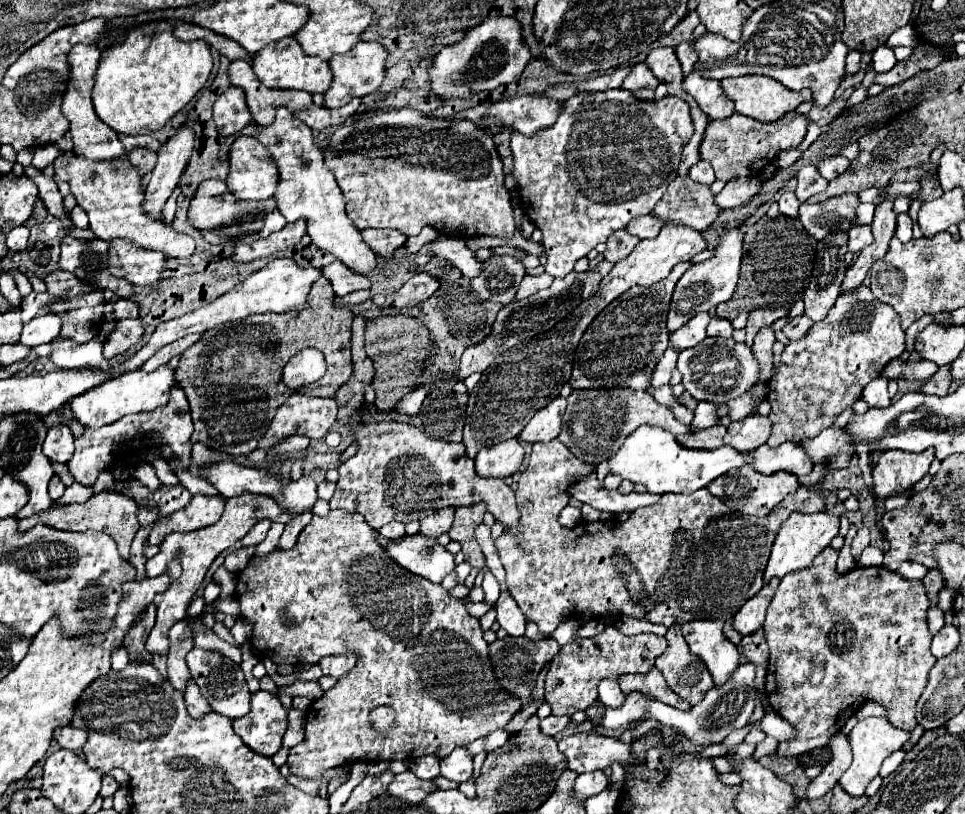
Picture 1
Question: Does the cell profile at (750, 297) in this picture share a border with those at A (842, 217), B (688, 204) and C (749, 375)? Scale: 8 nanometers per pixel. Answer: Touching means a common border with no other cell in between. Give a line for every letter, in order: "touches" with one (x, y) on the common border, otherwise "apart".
A: touches (806, 230)
B: apart
C: apart

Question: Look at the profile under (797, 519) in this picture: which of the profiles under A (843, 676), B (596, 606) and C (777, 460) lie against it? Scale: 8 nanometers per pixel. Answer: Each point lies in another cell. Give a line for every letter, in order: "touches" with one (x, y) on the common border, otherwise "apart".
A: touches (808, 566)
B: touches (778, 532)
C: apart

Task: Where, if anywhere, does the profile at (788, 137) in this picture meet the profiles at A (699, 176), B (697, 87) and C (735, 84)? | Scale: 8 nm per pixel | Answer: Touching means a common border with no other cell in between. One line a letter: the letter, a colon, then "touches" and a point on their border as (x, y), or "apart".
A: touches (711, 167)
B: touches (722, 118)
C: touches (763, 121)

